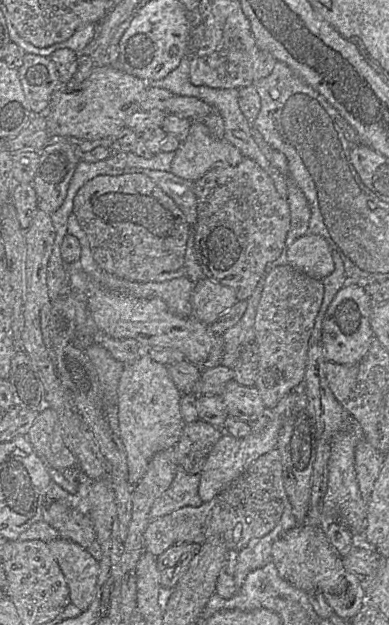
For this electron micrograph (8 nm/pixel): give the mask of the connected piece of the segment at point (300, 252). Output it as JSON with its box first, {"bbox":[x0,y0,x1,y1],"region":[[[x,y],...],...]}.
{"bbox":[287,233,334,280],"region":[[[308,233],[296,239],[288,249],[287,260],[288,264],[318,280],[334,270],[332,249],[320,235]]]}

